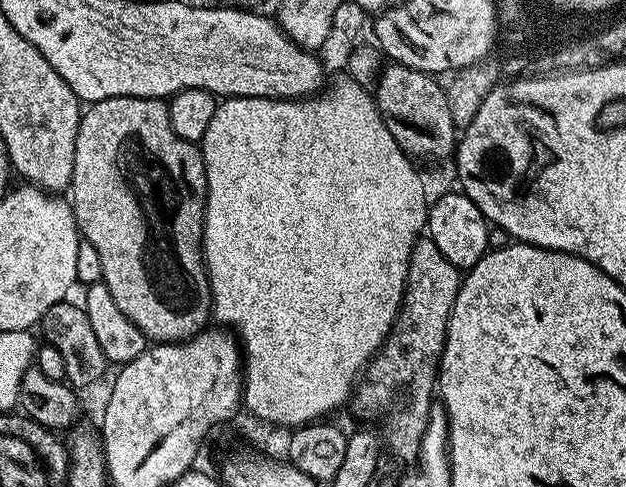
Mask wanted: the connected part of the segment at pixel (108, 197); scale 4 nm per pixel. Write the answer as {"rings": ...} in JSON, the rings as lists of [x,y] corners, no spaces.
{"rings":[[[113,96],[107,100],[96,100],[90,108],[81,113],[76,134],[76,158],[74,173],[70,179],[69,191],[74,192],[72,207],[74,223],[78,225],[81,239],[92,242],[96,254],[100,254],[102,267],[102,283],[108,286],[112,298],[116,298],[116,306],[124,310],[124,314],[144,333],[147,341],[183,340],[189,341],[207,327],[206,319],[212,316],[212,301],[210,299],[210,280],[206,277],[206,266],[202,254],[202,225],[206,218],[206,167],[202,161],[202,149],[193,140],[180,138],[176,130],[172,130],[170,109],[167,101],[153,96]]]}

